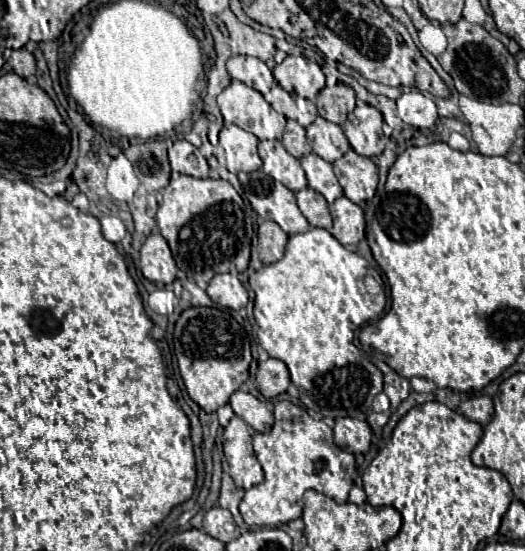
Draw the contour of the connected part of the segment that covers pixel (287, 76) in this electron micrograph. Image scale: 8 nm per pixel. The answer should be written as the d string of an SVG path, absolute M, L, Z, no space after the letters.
M288 55L274 67L274 77L288 93L306 99L316 99L318 91L324 87L324 73L320 65L302 55Z

